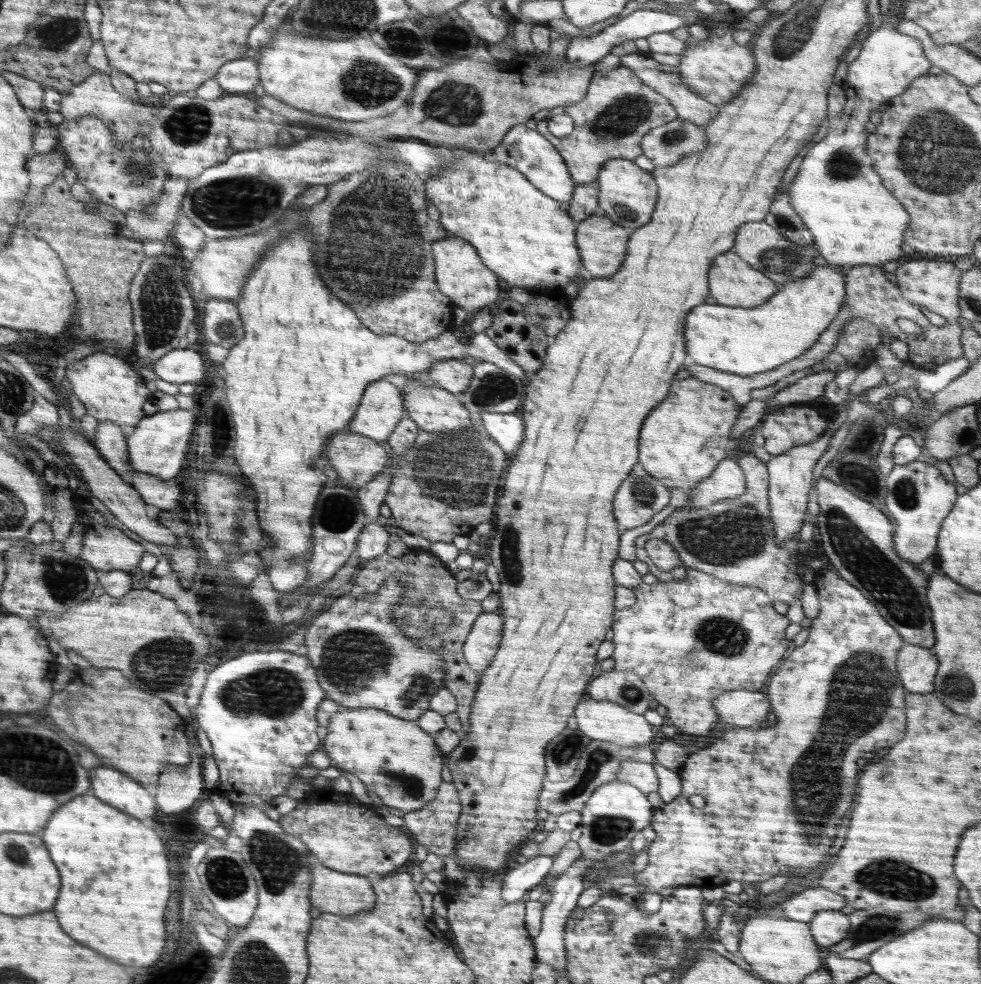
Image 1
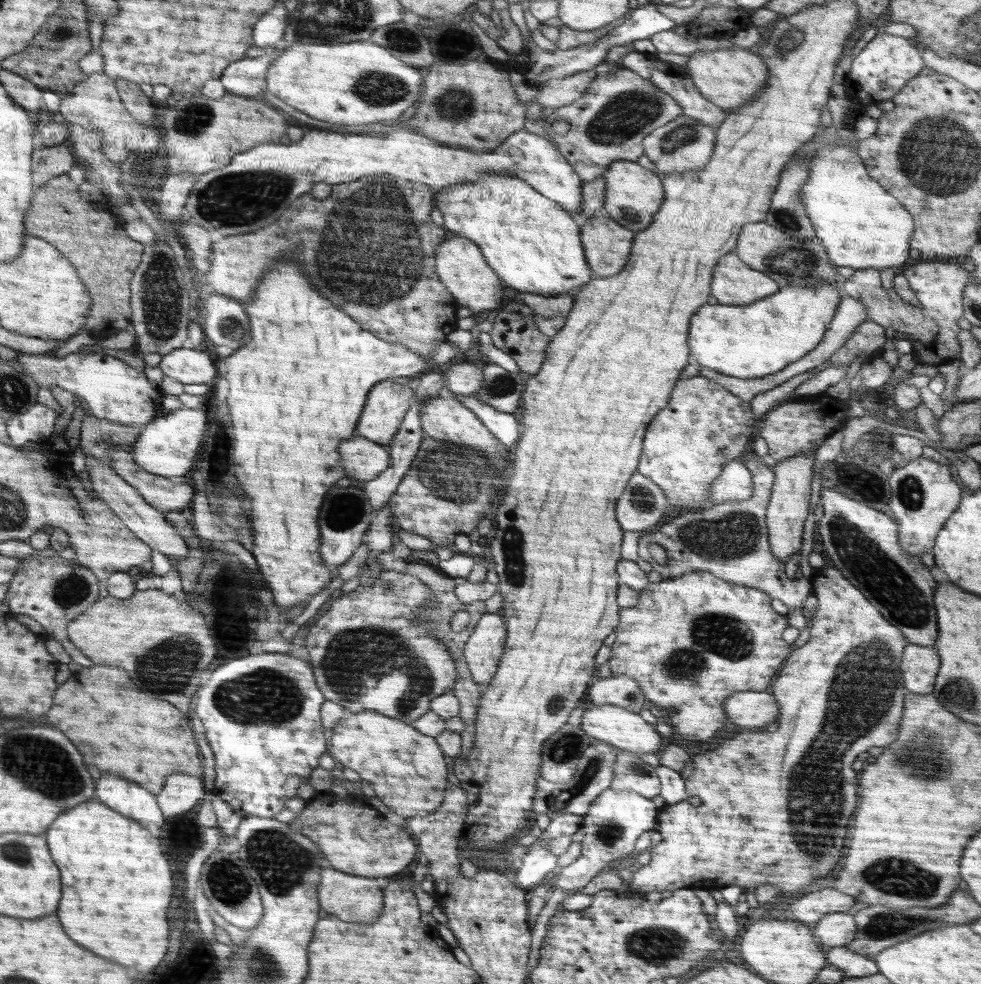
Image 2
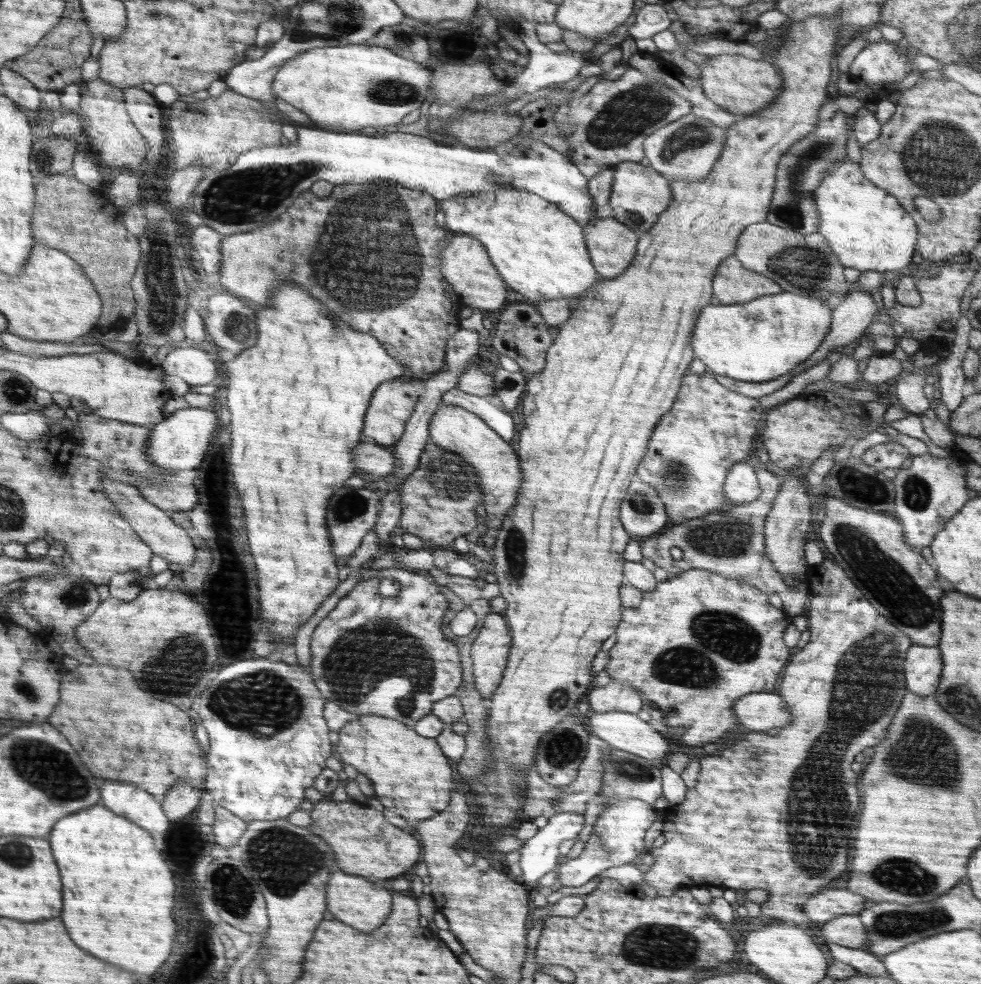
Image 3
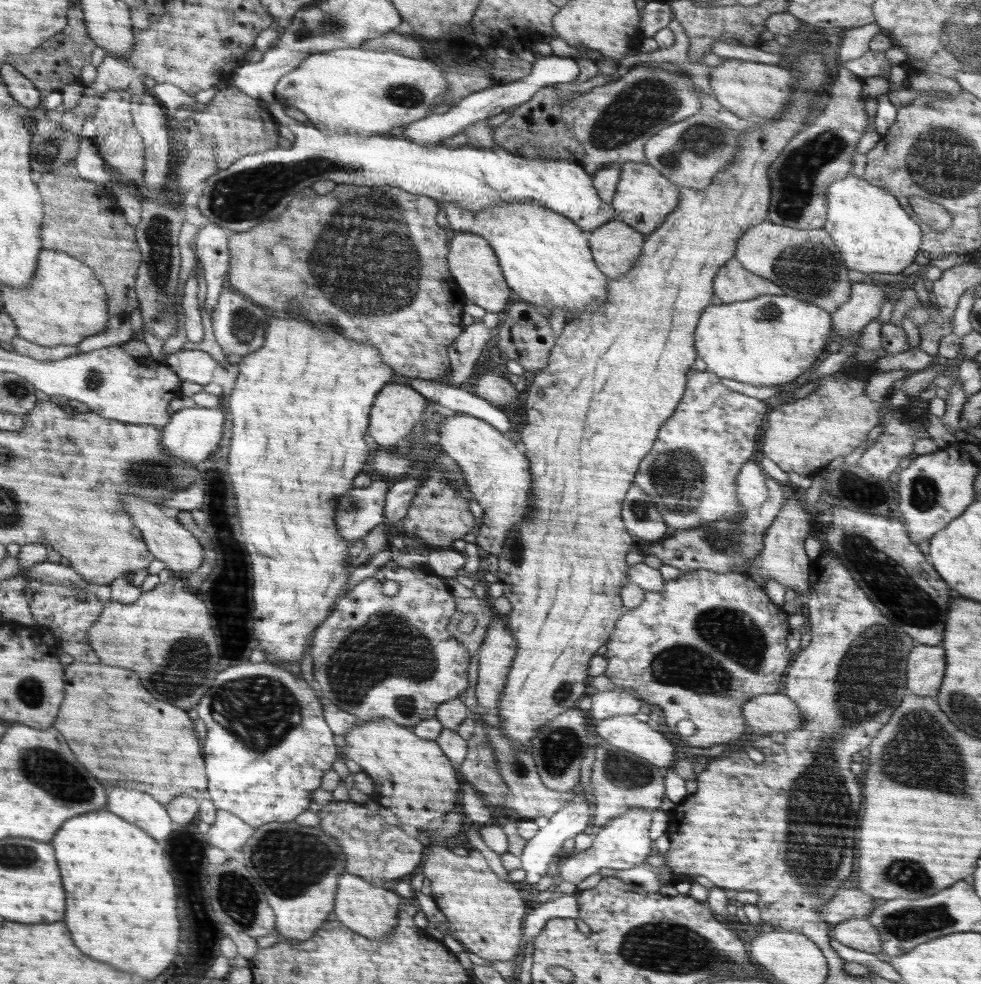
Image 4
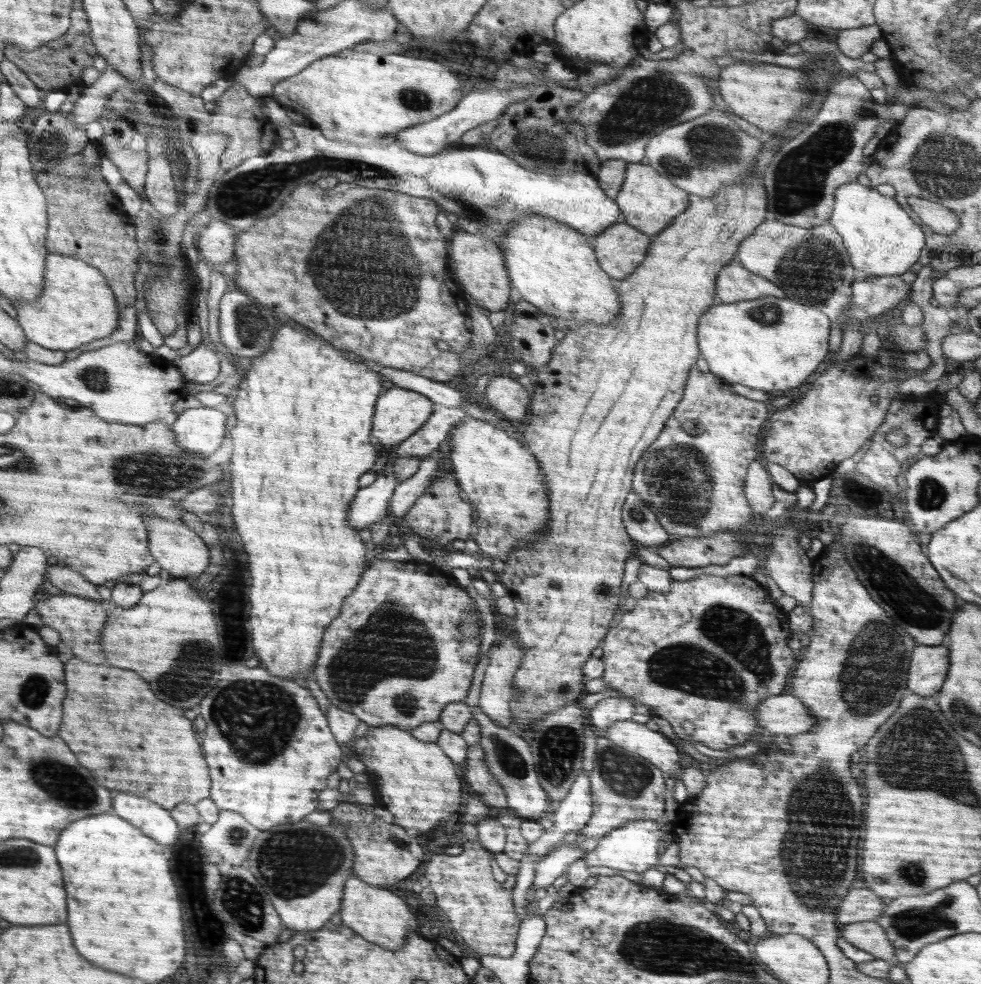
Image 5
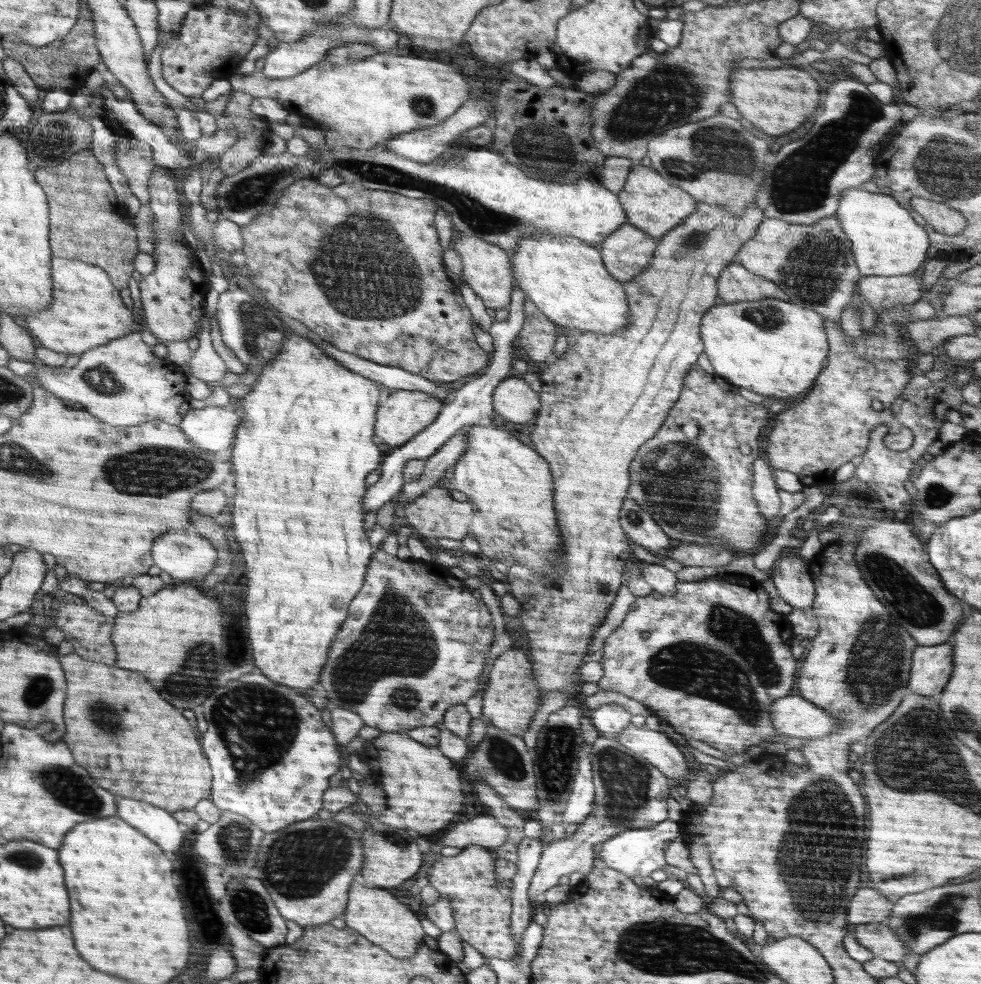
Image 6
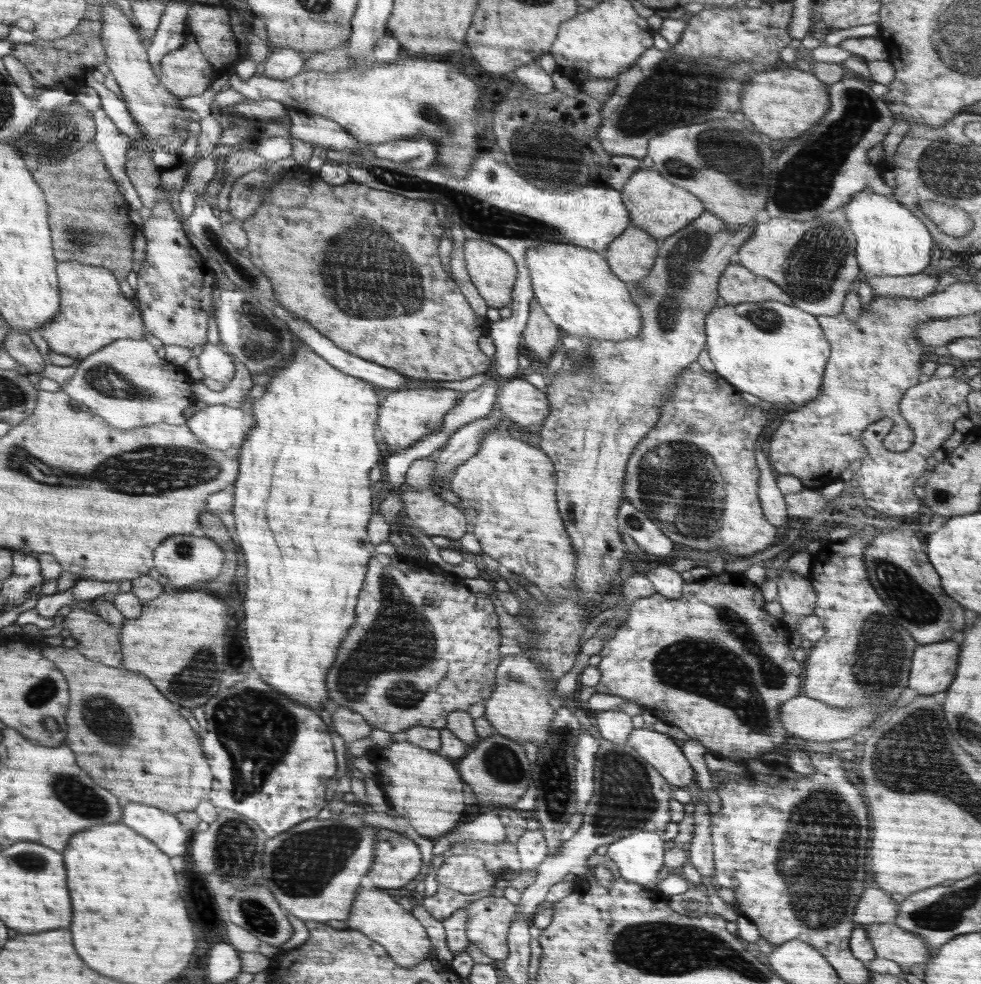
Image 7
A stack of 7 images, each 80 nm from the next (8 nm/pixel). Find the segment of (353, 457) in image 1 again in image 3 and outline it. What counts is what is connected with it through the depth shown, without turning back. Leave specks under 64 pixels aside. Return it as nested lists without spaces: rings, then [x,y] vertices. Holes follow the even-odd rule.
[[[371,440],[362,441],[362,444],[354,447],[354,460],[358,474],[365,476],[370,474],[374,478],[381,478],[392,474],[399,465],[391,447],[378,445]]]

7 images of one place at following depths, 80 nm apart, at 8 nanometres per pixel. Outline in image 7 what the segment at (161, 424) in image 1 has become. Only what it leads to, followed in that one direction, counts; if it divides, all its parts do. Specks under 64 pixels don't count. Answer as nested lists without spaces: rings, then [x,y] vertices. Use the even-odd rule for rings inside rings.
[[[207,405],[204,410],[197,412],[187,420],[186,426],[203,442],[207,447],[216,448],[218,450],[228,450],[232,446],[240,448],[242,442],[245,442],[250,429],[254,428],[257,420],[250,414],[243,412],[235,405]]]

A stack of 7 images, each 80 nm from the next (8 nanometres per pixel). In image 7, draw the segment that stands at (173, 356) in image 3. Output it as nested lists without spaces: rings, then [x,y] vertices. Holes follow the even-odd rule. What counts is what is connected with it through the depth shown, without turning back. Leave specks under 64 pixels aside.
[[[208,341],[203,348],[204,351],[197,357],[199,358],[200,370],[205,378],[231,384],[234,372],[236,372],[232,359],[219,346],[212,345]]]

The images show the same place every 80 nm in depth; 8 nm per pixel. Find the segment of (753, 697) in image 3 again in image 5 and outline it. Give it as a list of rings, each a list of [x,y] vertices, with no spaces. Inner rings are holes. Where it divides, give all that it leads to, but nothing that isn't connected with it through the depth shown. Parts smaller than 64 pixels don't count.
[[[790,692],[766,697],[755,712],[757,723],[763,732],[792,737],[810,733],[817,726],[814,715]]]

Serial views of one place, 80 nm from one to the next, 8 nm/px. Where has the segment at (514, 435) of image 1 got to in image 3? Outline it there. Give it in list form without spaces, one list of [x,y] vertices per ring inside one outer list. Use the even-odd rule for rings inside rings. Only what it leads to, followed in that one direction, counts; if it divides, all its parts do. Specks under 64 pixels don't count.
[[[452,388],[441,398],[443,404],[458,405],[462,408],[469,409],[470,412],[477,413],[486,424],[490,425],[506,441],[516,434],[519,429],[520,420],[517,414],[506,412],[496,403],[493,403],[486,397],[478,397],[472,394],[466,394],[458,388]]]

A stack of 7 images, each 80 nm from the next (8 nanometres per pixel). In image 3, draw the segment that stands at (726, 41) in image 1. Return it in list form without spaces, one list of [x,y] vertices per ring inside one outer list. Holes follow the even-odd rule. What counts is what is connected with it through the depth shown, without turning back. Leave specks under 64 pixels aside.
[[[737,55],[708,57],[707,60],[697,64],[700,68],[700,84],[705,95],[728,112],[750,116],[770,106],[781,93],[782,76],[778,74],[778,68],[774,68],[769,60],[751,60]]]

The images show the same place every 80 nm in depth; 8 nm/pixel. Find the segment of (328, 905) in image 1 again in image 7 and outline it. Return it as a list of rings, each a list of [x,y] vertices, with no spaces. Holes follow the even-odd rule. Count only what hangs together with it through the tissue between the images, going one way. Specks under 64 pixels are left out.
[[[363,886],[358,890],[346,923],[348,928],[365,933],[377,946],[384,946],[393,960],[404,968],[414,968],[431,956],[432,941],[424,925],[382,889]]]

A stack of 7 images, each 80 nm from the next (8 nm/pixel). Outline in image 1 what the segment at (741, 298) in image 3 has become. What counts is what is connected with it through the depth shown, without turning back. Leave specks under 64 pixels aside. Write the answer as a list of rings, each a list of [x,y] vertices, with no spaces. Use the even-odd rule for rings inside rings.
[[[726,252],[718,256],[718,264],[714,264],[714,272],[710,272],[710,296],[712,301],[731,307],[760,307],[770,300],[778,291],[778,286],[769,277],[748,265],[734,252]]]

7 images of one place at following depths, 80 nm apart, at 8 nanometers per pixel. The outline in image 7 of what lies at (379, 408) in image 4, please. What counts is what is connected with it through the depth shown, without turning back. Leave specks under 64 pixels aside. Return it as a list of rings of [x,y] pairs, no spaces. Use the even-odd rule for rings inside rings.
[[[420,388],[416,390],[389,391],[382,402],[382,410],[378,415],[380,439],[384,440],[393,452],[400,452],[421,438],[436,432],[442,426],[445,416],[452,411],[461,400],[458,391]]]

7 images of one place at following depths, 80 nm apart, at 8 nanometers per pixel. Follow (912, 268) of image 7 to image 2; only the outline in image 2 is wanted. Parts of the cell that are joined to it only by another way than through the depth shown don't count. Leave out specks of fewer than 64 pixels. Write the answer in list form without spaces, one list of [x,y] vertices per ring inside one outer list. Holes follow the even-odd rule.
[[[837,136],[835,144],[821,146],[809,160],[809,177],[801,188],[801,201],[804,203],[807,217],[811,220],[815,236],[821,240],[830,264],[836,267],[850,267],[854,270],[902,268],[909,257],[909,242],[915,226],[911,214],[908,214],[898,199],[882,188],[876,180],[868,176],[866,165],[844,139]]]

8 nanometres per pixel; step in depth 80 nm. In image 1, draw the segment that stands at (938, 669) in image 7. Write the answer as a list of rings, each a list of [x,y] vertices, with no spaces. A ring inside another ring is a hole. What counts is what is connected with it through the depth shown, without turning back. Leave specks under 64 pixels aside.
[[[915,644],[904,645],[897,656],[897,669],[908,693],[924,694],[934,690],[938,668],[936,656]]]

